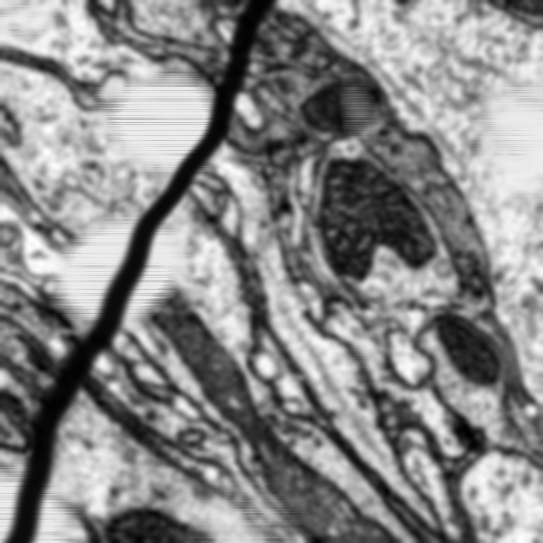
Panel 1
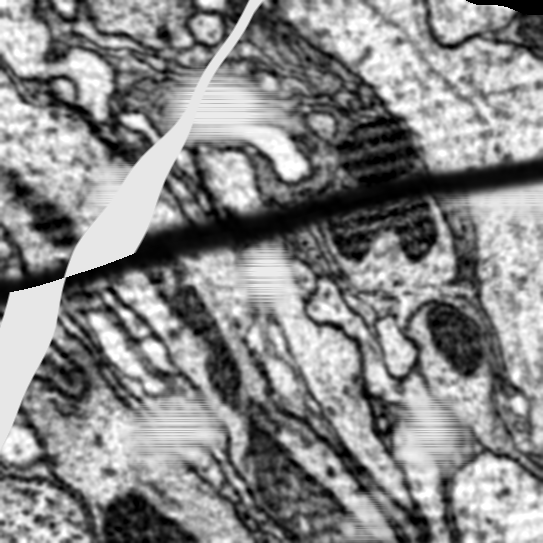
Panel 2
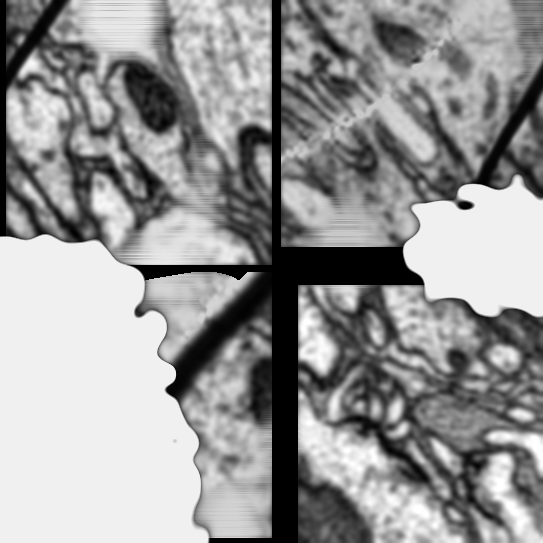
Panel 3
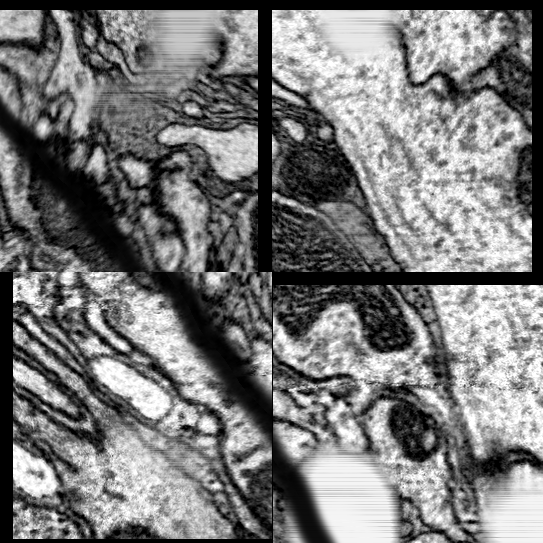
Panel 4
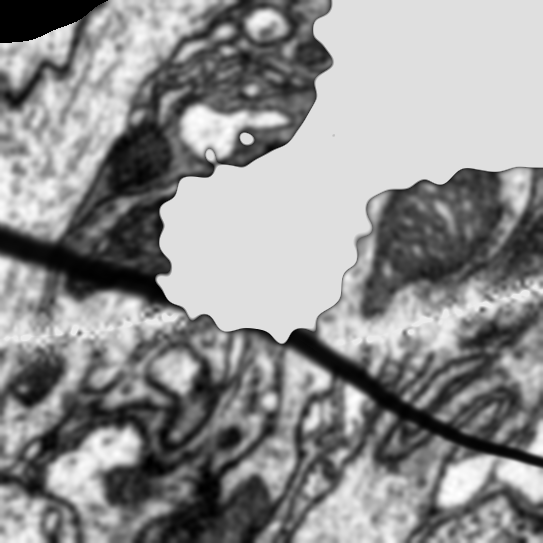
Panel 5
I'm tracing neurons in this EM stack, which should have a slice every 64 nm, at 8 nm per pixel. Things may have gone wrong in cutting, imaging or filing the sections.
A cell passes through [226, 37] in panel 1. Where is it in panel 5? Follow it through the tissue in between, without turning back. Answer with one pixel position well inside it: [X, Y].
[260, 26]

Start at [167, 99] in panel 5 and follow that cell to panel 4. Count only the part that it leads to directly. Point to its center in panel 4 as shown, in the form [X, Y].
[294, 128]

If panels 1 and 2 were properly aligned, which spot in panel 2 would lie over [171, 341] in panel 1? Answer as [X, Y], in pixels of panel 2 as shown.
[178, 318]

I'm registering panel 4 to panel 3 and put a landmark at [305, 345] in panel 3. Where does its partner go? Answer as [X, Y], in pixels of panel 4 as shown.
[29, 34]

